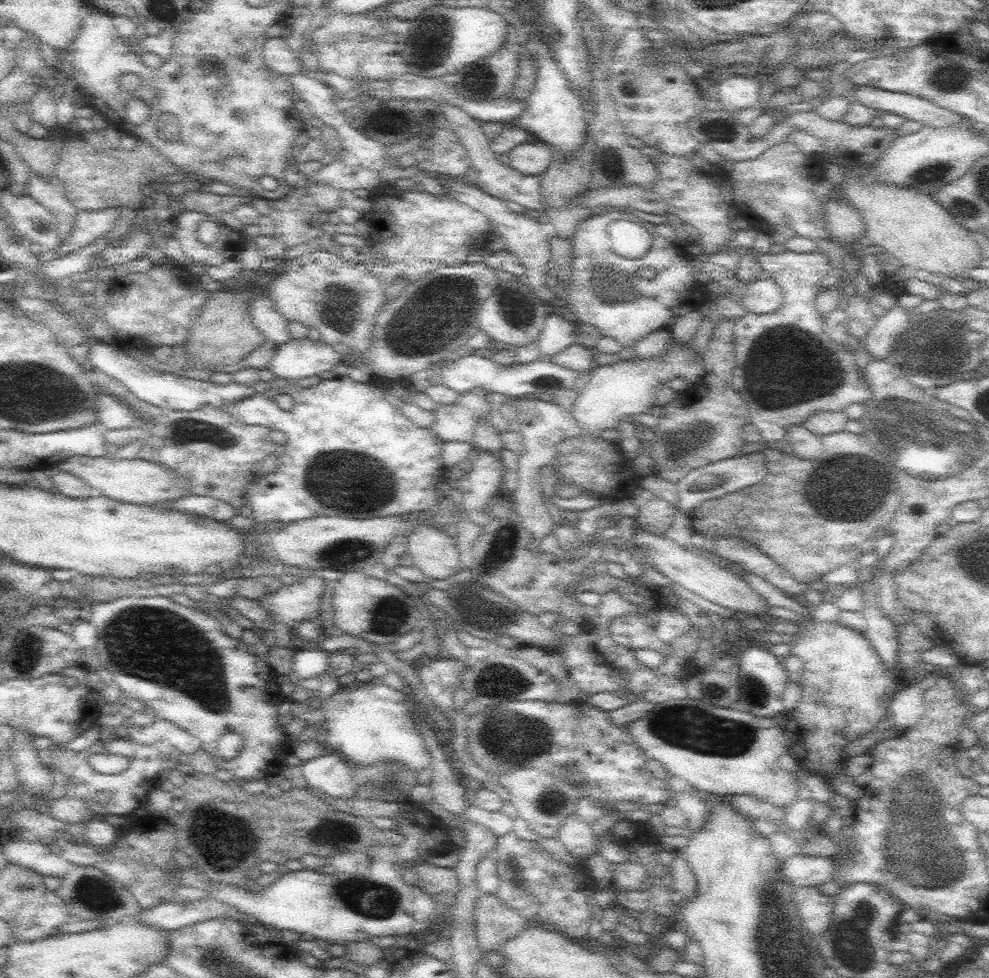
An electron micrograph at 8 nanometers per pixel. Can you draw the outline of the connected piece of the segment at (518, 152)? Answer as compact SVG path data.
M526 142L507 152L510 166L525 175L542 176L552 162L552 148L542 142Z

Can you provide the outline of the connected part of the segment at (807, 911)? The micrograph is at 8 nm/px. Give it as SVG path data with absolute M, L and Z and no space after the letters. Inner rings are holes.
M815 886L797 888L792 895L793 905L810 934L822 934L832 922L835 897L824 895Z

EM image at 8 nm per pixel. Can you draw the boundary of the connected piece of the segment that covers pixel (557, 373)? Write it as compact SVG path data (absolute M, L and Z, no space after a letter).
M474 352L455 361L439 361L431 366L443 378L443 383L455 390L464 393L481 386L490 393L498 394L501 398L534 397L541 393L555 395L559 390L577 389L576 381L581 372L561 367L552 359L539 358L530 364L518 363L504 366L494 362L483 352Z

